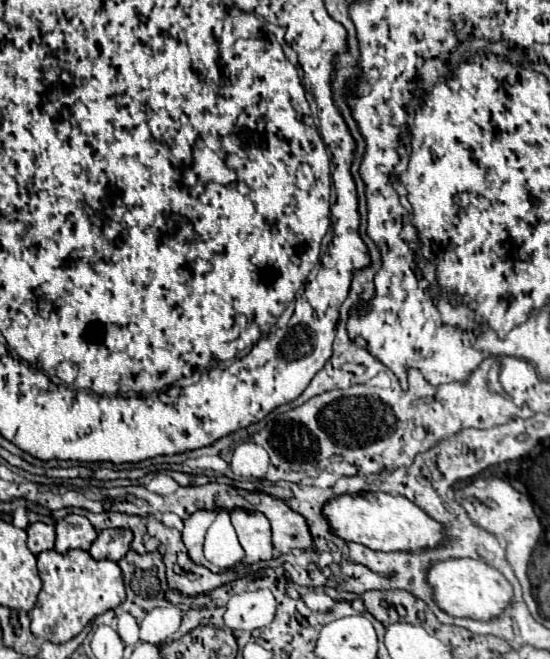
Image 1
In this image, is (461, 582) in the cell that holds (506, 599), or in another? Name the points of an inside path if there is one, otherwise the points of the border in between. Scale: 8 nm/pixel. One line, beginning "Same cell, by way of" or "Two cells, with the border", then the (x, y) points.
Same cell, by way of (475, 587)

